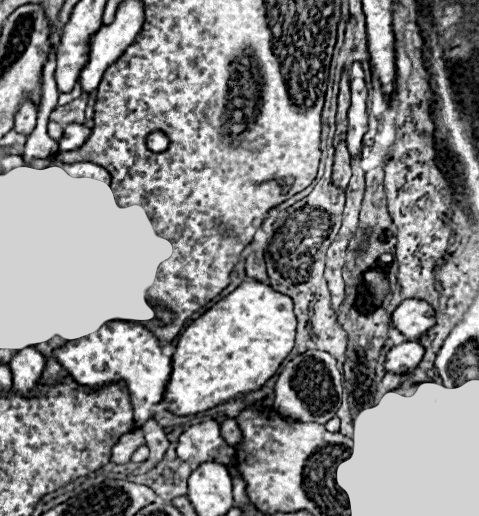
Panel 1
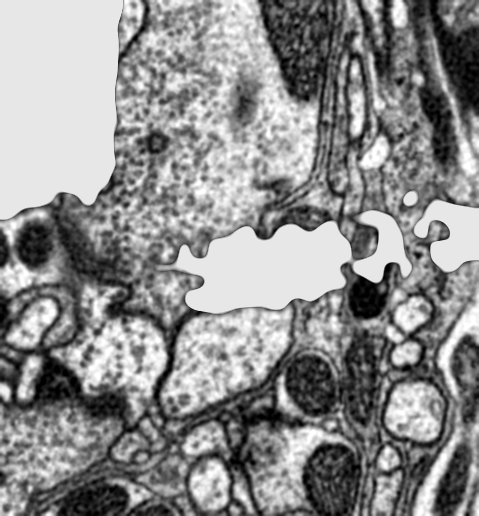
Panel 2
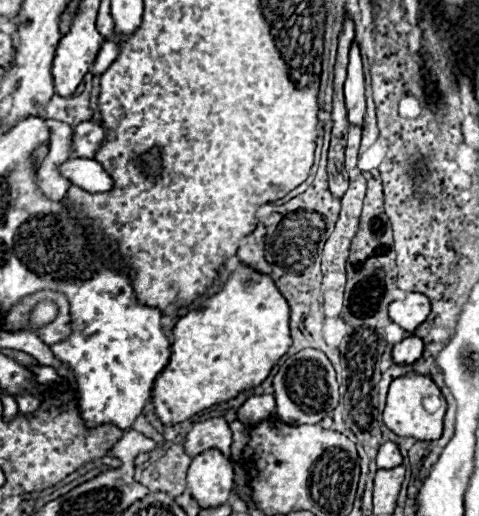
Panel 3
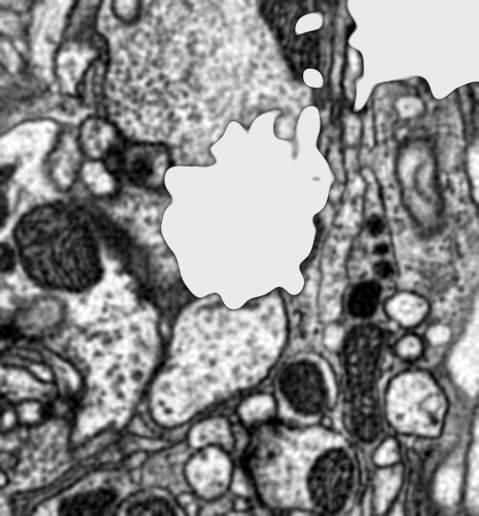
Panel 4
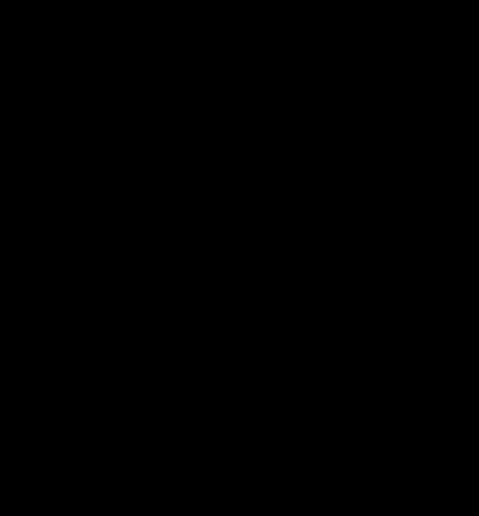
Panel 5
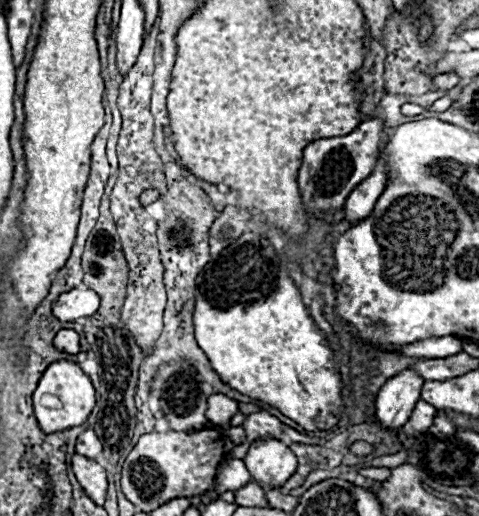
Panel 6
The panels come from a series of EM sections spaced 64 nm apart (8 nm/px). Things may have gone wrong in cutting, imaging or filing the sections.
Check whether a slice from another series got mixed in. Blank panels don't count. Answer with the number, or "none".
none

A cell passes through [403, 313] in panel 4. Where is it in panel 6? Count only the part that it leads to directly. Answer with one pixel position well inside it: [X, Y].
[82, 302]

